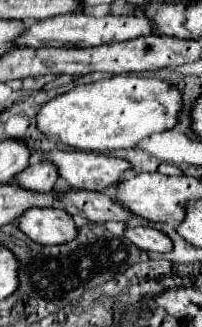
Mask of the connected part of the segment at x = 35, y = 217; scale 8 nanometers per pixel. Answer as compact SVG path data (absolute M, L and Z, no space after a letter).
M30 207L16 219L16 227L40 245L60 245L76 237L72 217L56 207Z

